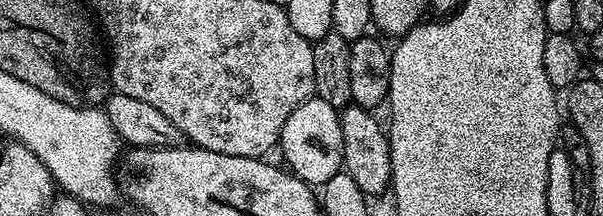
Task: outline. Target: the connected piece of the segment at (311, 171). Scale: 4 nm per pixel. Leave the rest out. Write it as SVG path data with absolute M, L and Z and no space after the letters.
M316 96L308 98L297 107L293 116L289 116L289 120L285 120L285 128L281 128L278 149L283 150L283 158L287 161L285 166L290 173L312 188L323 187L331 177L343 170L343 133L339 123L339 110Z

